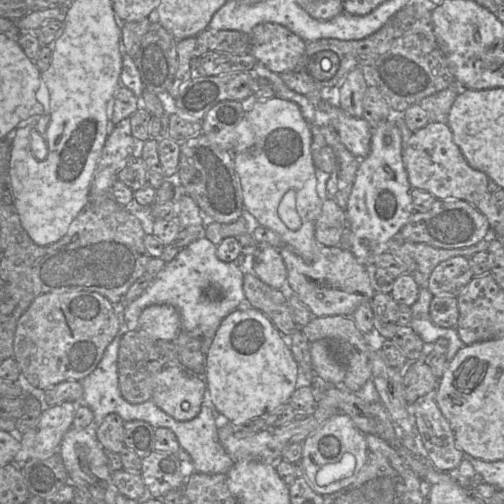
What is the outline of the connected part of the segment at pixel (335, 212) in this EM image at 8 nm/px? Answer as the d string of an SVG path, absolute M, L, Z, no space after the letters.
M334 199L322 201L321 210L315 218L315 239L320 246L339 246L342 232L348 225L345 211Z

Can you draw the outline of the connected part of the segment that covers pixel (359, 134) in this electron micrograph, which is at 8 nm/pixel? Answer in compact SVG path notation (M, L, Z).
M325 100L316 102L316 122L319 127L331 122L337 130L341 142L358 159L368 156L371 146L372 128L363 118L346 114L340 107L333 106Z

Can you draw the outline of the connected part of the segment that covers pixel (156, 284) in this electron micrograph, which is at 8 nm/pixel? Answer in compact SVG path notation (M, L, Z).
M206 237L197 239L179 253L154 277L149 287L124 308L129 330L138 329L141 312L152 305L171 305L178 311L181 331L198 335L206 356L222 320L239 307L248 306L243 289L244 274L236 262L223 262L217 257L217 246Z

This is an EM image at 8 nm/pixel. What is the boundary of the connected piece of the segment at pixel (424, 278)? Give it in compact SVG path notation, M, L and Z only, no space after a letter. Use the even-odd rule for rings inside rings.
M490 227L484 239L466 248L443 249L425 243L405 242L389 252L406 265L408 274L420 288L428 289L430 275L439 263L455 256L470 258L477 252L486 251L492 239L497 239L497 234Z

